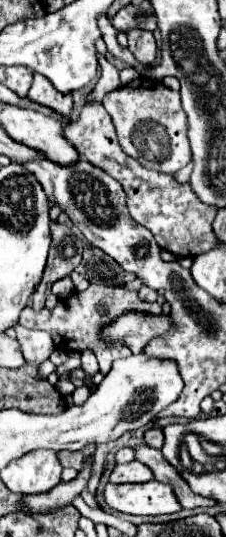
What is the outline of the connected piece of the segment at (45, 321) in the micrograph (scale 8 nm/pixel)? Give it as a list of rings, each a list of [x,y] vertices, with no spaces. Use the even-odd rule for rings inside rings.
[[[91,283],[83,293],[73,293],[71,297],[59,301],[53,309],[43,307],[41,311],[35,311],[27,305],[21,311],[19,323],[27,329],[41,329],[41,331],[51,333],[51,339],[53,339],[55,347],[63,345],[63,349],[91,349],[97,355],[99,371],[107,373],[115,359],[129,357],[132,352],[125,345],[105,345],[101,341],[101,337],[97,337],[97,329],[101,329],[101,325],[109,323],[113,317],[117,317],[117,313],[123,313],[125,309],[141,309],[141,311],[147,311],[147,313],[161,313],[159,303],[141,301],[137,291],[131,291],[125,285],[97,285],[97,283]]]

